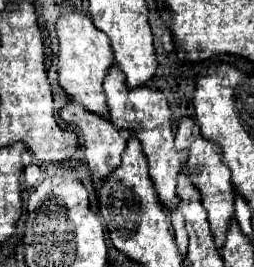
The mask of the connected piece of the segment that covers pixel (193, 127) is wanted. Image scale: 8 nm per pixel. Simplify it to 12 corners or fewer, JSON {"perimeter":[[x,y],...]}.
{"perimeter":[[180,117],[176,147],[188,149],[188,175],[202,193],[218,249],[234,217],[222,147]]}

